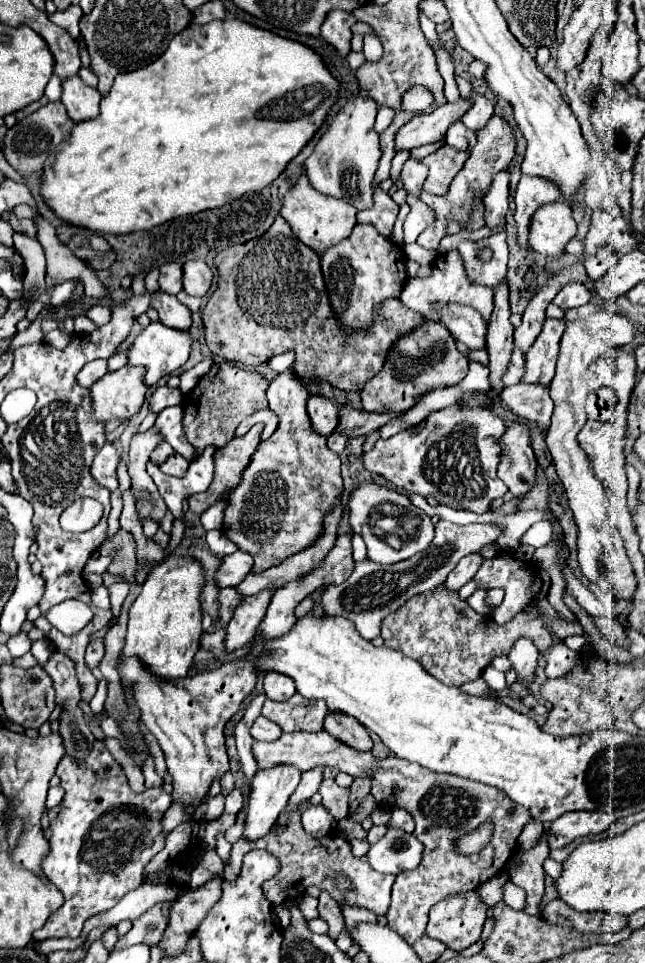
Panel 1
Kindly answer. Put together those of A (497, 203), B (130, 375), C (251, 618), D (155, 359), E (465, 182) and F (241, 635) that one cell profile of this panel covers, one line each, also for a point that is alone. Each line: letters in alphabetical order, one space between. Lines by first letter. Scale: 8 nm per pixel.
A
B
C F
D
E

